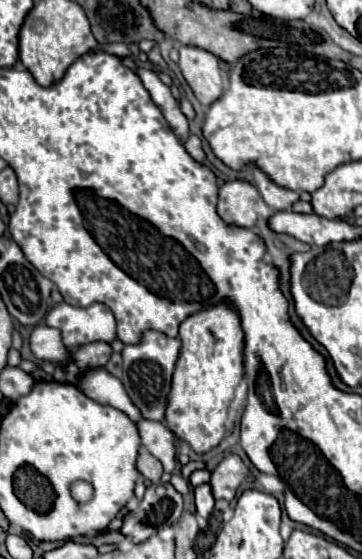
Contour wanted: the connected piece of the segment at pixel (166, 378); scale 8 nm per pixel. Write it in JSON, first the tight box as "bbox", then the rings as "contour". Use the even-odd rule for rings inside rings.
{"bbox":[121,330,181,422],"contour":[[[147,330],[139,344],[129,344],[123,348],[123,376],[121,382],[129,392],[133,404],[143,412],[145,420],[165,422],[167,394],[171,388],[171,374],[179,358],[181,340],[169,338],[157,330]]]}

